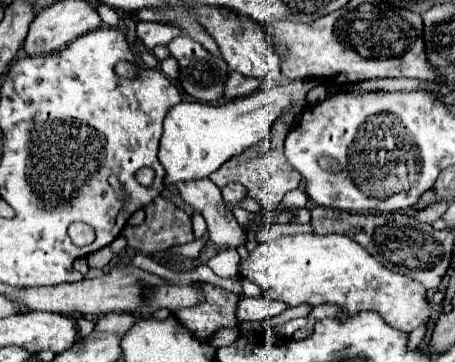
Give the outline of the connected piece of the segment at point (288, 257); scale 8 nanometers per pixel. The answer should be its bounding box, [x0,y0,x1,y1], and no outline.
[240,234,436,334]

